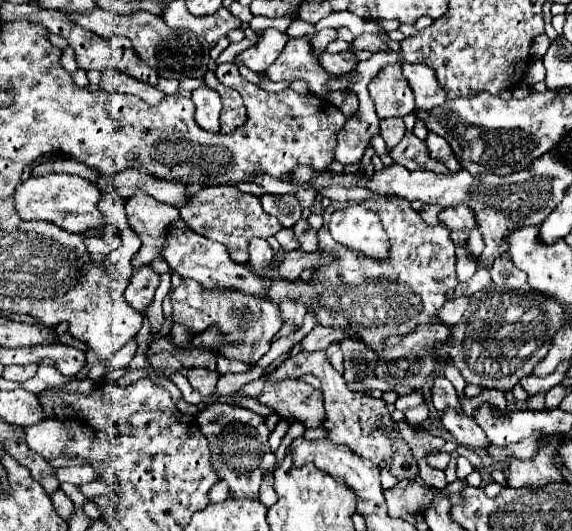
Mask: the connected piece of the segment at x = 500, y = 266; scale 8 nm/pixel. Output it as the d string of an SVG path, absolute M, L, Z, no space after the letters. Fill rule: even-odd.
M501 254L495 262L493 262L493 268L491 268L491 278L495 282L495 286L499 290L517 290L517 288L523 288L527 284L527 278L525 278L525 272L523 270L517 270L517 266L513 266L509 262L509 254Z

